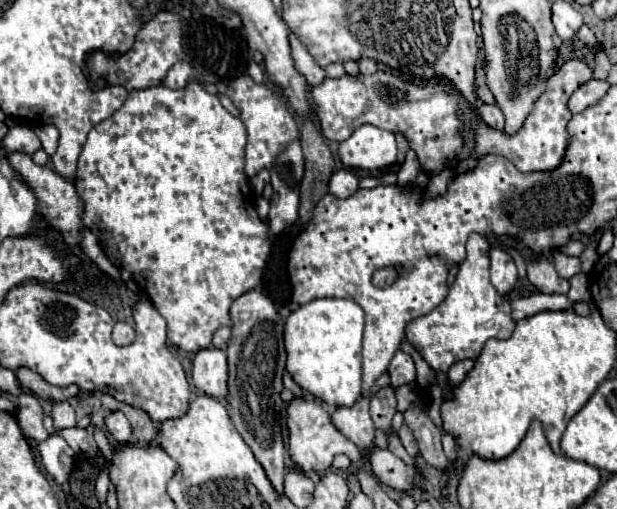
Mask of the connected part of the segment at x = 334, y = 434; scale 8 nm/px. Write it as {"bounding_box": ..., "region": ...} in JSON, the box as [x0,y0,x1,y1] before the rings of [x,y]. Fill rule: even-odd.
{"bounding_box":[286,397,362,475],"region":[[[294,397],[286,409],[286,425],[290,433],[290,447],[288,447],[290,459],[300,471],[306,471],[308,475],[328,471],[332,467],[334,455],[338,453],[346,453],[352,461],[362,459],[362,451],[334,427],[330,413],[324,409],[324,405],[318,399]]]}

